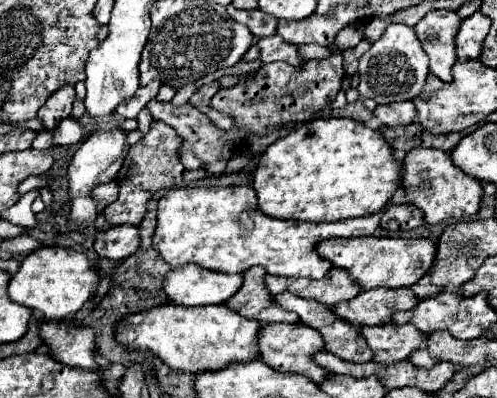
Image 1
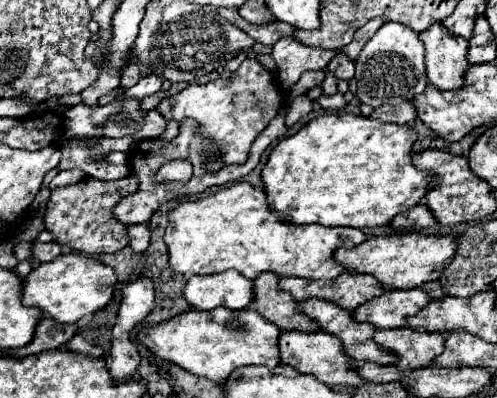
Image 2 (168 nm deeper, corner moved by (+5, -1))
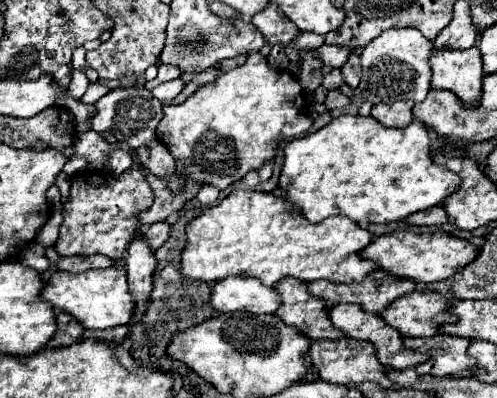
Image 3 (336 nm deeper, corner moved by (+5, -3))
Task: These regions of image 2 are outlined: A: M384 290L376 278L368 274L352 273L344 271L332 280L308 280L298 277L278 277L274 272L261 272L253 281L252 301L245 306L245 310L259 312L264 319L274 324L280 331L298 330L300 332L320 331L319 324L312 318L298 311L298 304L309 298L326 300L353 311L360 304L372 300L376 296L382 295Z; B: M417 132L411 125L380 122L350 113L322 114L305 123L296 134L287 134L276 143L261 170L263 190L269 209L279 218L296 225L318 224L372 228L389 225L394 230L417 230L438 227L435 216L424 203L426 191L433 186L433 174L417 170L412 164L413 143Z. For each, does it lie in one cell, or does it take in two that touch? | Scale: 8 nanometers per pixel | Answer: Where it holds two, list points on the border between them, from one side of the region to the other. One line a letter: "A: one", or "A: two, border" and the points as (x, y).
A: two, border (279, 277), (277, 285), (284, 291), (287, 291), (298, 302)
B: two, border (423, 201), (421, 200), (407, 210), (397, 214), (389, 222), (389, 225)

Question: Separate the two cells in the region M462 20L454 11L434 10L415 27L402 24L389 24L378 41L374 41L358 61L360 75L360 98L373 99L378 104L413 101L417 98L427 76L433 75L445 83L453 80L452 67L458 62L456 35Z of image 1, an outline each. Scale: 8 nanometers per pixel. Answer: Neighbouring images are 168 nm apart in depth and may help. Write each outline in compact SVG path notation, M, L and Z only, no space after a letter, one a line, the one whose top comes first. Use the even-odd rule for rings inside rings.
M441 9L427 13L414 27L417 38L429 56L430 75L445 83L453 80L452 67L458 62L456 35L461 22L456 12Z
M389 24L380 37L358 61L361 81L357 89L360 98L373 99L378 104L413 101L420 95L430 74L429 56L417 38L414 27L409 25Z

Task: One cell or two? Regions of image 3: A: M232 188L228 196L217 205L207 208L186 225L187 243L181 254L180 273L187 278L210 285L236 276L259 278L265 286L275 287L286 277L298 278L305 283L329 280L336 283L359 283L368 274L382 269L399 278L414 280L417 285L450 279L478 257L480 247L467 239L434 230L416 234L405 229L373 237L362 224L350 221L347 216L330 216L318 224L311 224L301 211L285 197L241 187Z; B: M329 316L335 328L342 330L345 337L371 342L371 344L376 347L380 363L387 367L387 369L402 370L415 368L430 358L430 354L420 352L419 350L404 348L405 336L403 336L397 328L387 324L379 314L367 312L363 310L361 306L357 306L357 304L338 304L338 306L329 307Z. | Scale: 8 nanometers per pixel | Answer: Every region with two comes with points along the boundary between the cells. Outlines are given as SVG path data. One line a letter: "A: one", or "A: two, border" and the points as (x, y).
A: two, border (373, 237), (360, 254), (367, 259), (371, 259), (379, 268)
B: one

